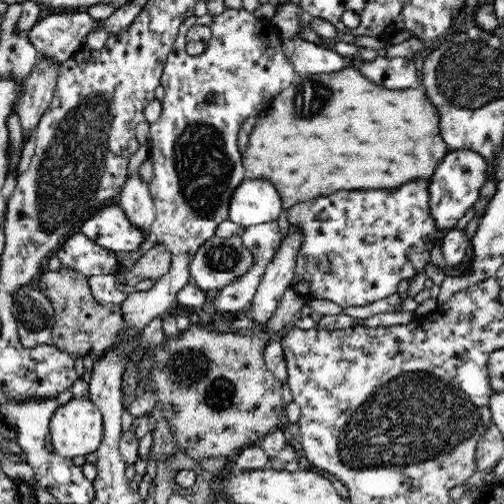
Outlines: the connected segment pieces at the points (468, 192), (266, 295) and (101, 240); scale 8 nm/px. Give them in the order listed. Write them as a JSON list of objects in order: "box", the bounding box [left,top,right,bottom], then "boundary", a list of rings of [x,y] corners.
[{"box":[429,150,488,230],"boundary":[[[454,150],[448,152],[447,156],[448,158],[436,168],[429,186],[430,216],[439,230],[452,230],[456,227],[458,220],[464,218],[466,212],[478,202],[482,186],[488,178],[488,163],[480,157],[480,154],[466,150]]]},{"box":[247,226,302,328],"boundary":[[[290,226],[288,235],[281,242],[272,262],[266,266],[247,311],[256,328],[264,327],[274,316],[282,295],[290,288],[302,241],[299,228]]]},{"box":[80,206,145,252],"boundary":[[[108,206],[83,222],[80,232],[112,252],[136,251],[145,240],[142,229],[132,224],[120,206]]]}]

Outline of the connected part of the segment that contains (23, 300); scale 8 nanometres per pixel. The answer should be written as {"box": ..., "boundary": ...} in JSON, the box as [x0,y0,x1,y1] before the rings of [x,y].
{"box":[12,283,55,348],"boundary":[[[26,283],[14,291],[12,304],[20,343],[28,348],[52,344],[55,314],[50,299],[40,289]]]}

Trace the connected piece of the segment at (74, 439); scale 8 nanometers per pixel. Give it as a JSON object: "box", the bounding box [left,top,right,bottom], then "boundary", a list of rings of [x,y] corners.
{"box":[49,397,104,459],"boundary":[[[86,397],[72,398],[66,405],[58,408],[52,414],[49,433],[54,452],[62,458],[73,459],[76,456],[88,456],[88,454],[98,450],[102,436],[104,436],[102,413],[99,407]]]}

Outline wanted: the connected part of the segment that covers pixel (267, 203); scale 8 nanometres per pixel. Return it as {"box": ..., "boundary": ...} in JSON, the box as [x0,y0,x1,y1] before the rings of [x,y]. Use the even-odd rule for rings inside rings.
{"box":[228,178,282,227],"boundary":[[[246,178],[232,196],[228,219],[243,227],[274,222],[282,213],[282,204],[274,184]]]}

